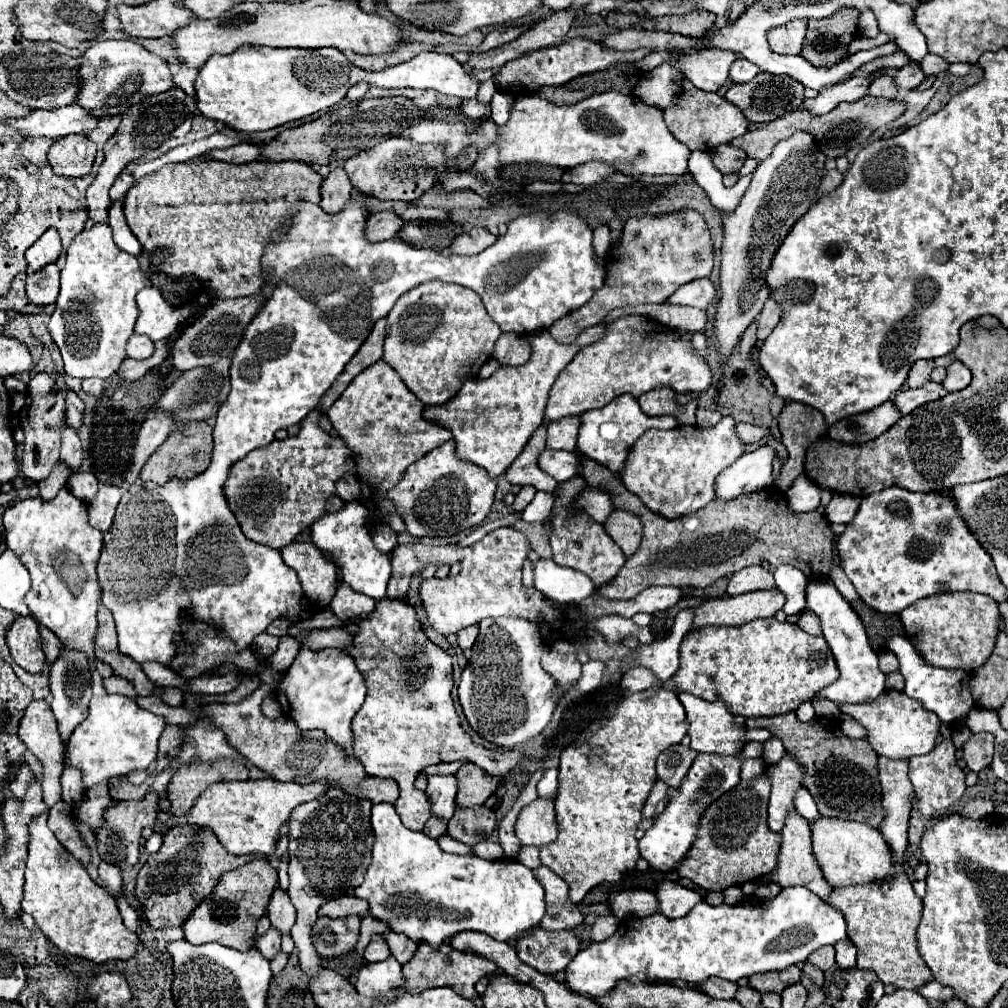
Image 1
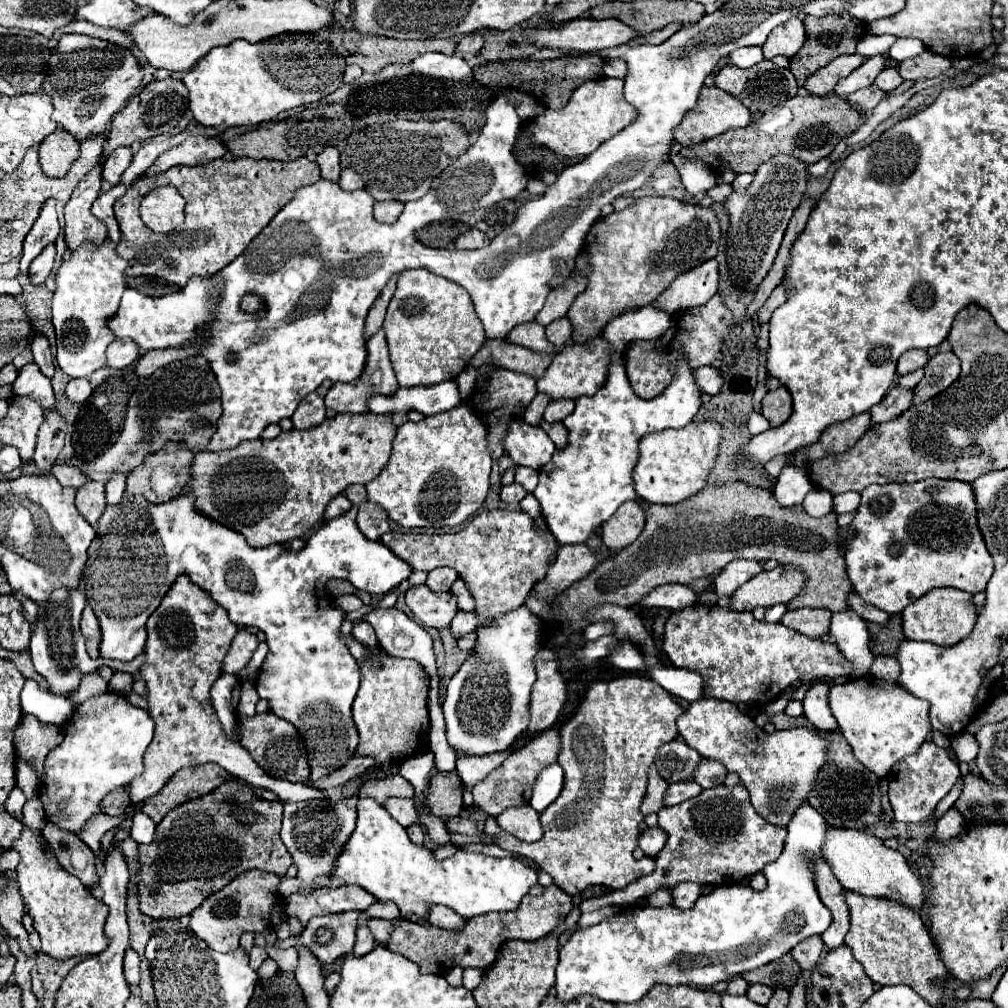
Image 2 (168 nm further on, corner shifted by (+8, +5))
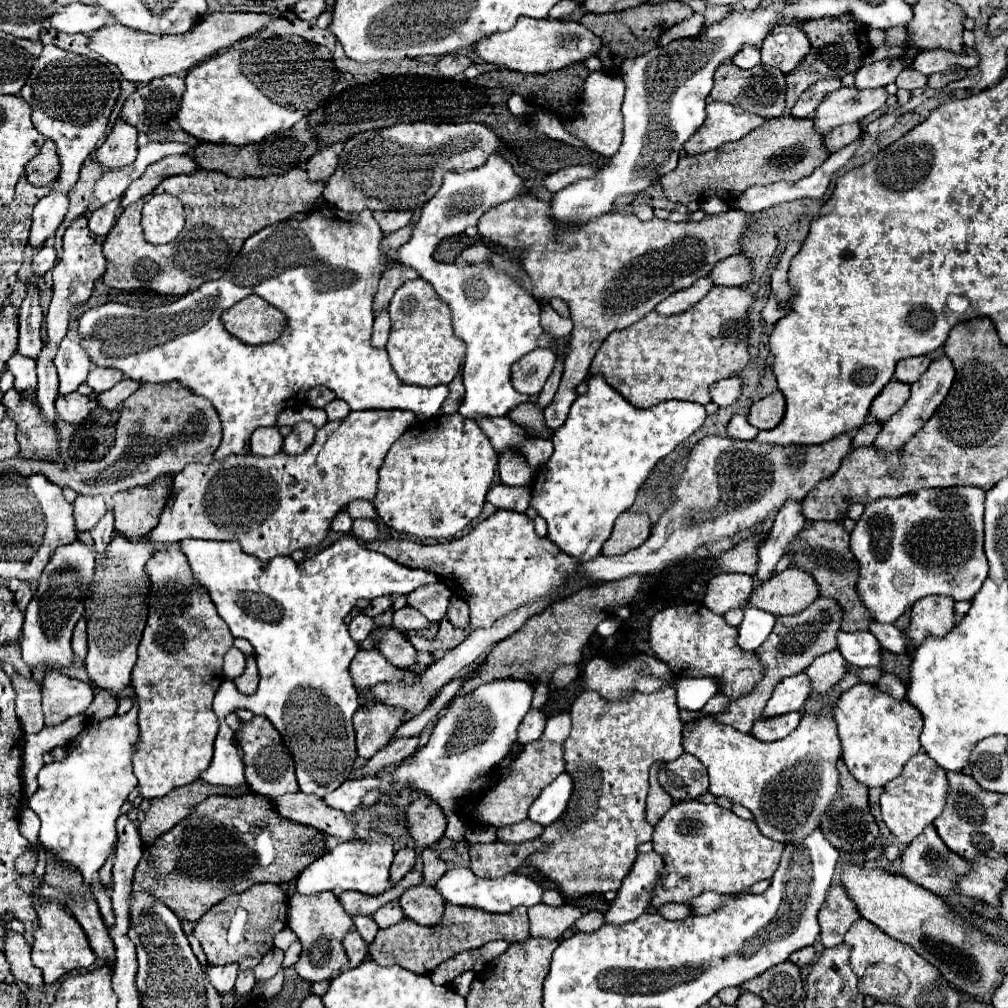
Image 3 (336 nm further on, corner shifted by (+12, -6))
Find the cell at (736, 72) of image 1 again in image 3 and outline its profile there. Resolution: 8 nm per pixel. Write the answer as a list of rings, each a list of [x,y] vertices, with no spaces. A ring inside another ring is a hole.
[[[744,48],[742,52],[738,52],[738,56],[734,56],[732,62],[742,70],[750,70],[760,64],[760,50],[758,48]]]

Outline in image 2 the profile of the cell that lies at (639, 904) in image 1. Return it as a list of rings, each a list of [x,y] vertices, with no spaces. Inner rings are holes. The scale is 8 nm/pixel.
[[[660,889],[648,897],[648,903],[654,907],[668,907],[668,905],[672,905],[672,891]]]

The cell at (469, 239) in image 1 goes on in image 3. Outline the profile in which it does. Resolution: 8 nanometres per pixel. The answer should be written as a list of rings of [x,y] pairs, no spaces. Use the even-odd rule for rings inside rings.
[[[472,244],[472,246],[468,246],[468,248],[464,248],[462,250],[462,254],[460,254],[460,258],[464,260],[464,262],[468,262],[468,264],[478,264],[478,262],[486,262],[488,258],[490,258],[490,250],[484,246],[484,244]]]

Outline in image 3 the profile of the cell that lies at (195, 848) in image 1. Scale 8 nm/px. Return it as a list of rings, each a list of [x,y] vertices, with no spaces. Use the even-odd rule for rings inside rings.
[[[226,794],[208,796],[188,818],[158,836],[156,842],[144,850],[134,876],[134,892],[148,892],[172,908],[180,920],[198,922],[214,904],[230,894],[244,892],[260,882],[290,882],[302,874],[302,870],[322,854],[322,850],[314,854],[300,852],[298,844],[302,844],[306,836],[314,836],[314,828],[280,818],[270,800],[266,798],[264,802],[262,794],[246,794],[240,798]],[[242,822],[250,826],[248,832],[236,828]]]

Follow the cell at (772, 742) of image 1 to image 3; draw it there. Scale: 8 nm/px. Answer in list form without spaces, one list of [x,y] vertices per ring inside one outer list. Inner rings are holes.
[[[788,712],[770,720],[758,720],[758,724],[754,724],[752,728],[752,736],[762,742],[776,742],[786,738],[800,724],[800,720],[800,712]]]

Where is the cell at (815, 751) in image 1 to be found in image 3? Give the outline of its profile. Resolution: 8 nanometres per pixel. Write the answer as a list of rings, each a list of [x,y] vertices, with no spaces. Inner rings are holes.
[[[842,758],[836,762],[836,768],[840,774],[840,786],[834,802],[820,816],[820,830],[824,832],[824,836],[830,840],[834,848],[846,850],[846,852],[860,852],[872,846],[878,836],[878,824],[870,814],[870,806],[868,806],[868,788],[858,784],[858,780],[854,780],[854,776],[848,772]]]

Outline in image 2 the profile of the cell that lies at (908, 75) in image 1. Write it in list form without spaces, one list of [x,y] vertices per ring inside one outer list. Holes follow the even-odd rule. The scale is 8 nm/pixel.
[[[894,67],[884,69],[884,71],[874,79],[874,85],[876,85],[880,91],[892,91],[892,89],[896,89],[900,83],[902,83],[902,77],[900,77],[900,73],[898,73]]]

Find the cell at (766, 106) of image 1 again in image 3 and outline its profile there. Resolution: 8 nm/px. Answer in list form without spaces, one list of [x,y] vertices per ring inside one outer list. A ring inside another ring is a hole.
[[[722,64],[714,74],[714,88],[710,96],[712,100],[736,104],[742,110],[758,114],[762,118],[778,118],[784,114],[784,108],[786,108],[784,104],[786,78],[778,68],[770,68],[764,64],[758,64],[752,70],[740,70],[740,68],[734,68],[734,64]]]

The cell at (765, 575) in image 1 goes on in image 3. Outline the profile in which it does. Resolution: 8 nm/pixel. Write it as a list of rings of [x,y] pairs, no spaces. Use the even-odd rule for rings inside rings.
[[[718,574],[708,584],[704,604],[716,614],[726,614],[732,608],[744,606],[752,590],[754,590],[754,578],[752,576]]]

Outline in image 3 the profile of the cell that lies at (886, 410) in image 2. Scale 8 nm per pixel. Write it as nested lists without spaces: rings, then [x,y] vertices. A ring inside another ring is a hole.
[[[868,420],[852,438],[852,446],[858,448],[858,446],[868,446],[874,442],[874,438],[880,434],[882,430],[882,424],[878,420]]]

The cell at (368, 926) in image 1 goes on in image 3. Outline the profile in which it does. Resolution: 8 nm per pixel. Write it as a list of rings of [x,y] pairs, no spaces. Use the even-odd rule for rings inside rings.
[[[390,902],[386,906],[382,906],[374,916],[374,922],[378,924],[378,928],[390,928],[394,924],[398,924],[404,916],[402,916],[402,908],[398,902]]]

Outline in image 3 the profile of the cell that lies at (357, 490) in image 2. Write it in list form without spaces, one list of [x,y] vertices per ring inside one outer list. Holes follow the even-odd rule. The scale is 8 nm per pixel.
[[[352,500],[348,506],[346,506],[346,510],[348,510],[348,514],[352,516],[352,518],[378,518],[378,514],[376,514],[376,508],[372,506],[372,502],[368,502],[368,500]]]

